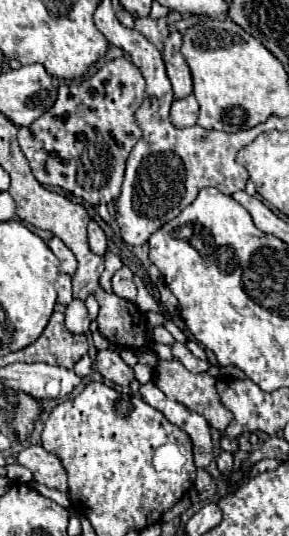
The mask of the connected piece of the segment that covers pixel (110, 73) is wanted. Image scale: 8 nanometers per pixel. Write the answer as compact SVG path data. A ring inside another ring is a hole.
M127 57L105 63L89 79L63 83L55 105L29 127L19 129L19 145L35 179L41 185L61 187L89 205L115 201L125 161L141 137L135 111L143 103L143 95L145 79Z

